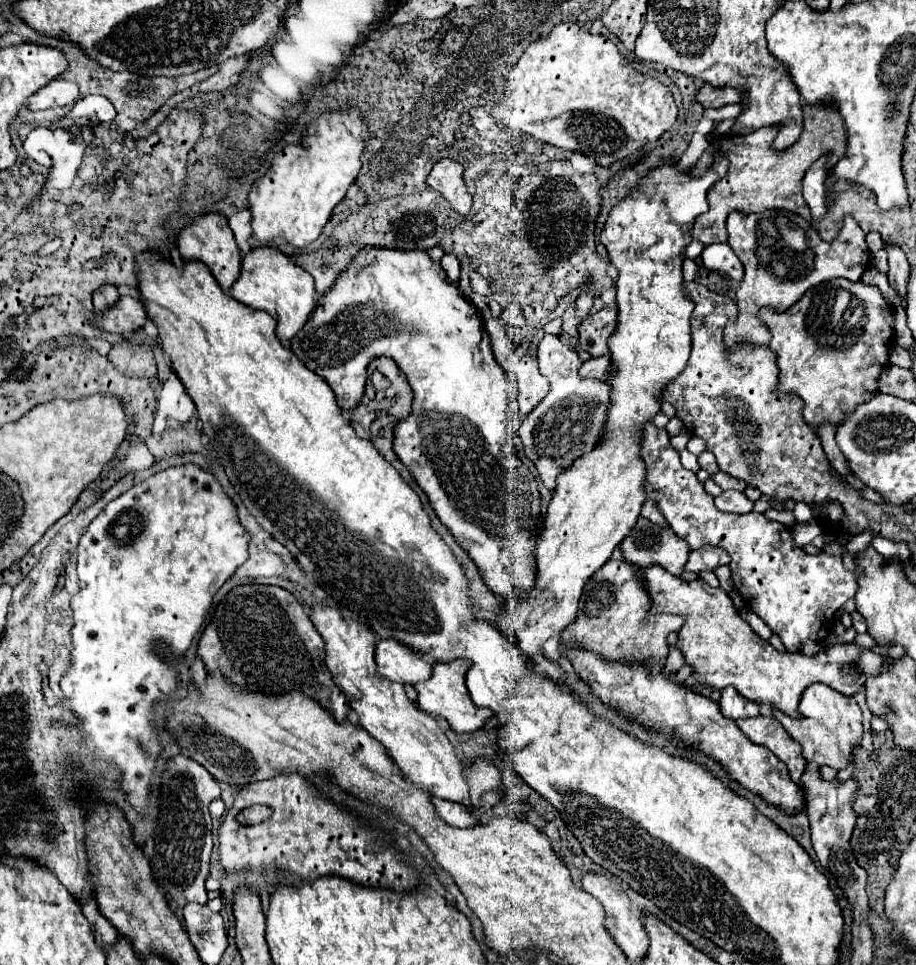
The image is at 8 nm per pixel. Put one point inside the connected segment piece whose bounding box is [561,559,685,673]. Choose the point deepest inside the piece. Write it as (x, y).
(614, 619)

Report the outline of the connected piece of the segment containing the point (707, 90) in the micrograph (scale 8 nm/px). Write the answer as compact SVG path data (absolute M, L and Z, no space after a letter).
M703 85L697 95L695 95L695 101L707 109L707 107L723 107L723 105L729 105L729 103L739 103L741 101L741 95L735 93L735 89L715 89L711 85Z

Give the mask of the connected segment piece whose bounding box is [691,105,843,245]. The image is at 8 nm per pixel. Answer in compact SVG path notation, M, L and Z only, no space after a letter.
M803 105L803 131L793 149L789 149L787 153L771 153L773 137L775 127L759 129L743 137L721 137L713 149L709 147L703 153L699 163L691 169L693 175L701 175L703 171L699 169L711 167L713 151L721 151L721 155L729 159L729 171L709 189L709 211L695 219L691 231L691 237L695 241L701 241L703 245L726 242L728 233L725 225L729 213L733 211L761 213L765 209L785 209L807 219L807 203L799 193L803 173L807 171L807 165L815 161L815 157L821 157L823 153L839 157L839 153L843 153L843 125L835 121L835 113L831 113L831 109L807 109L807 105Z

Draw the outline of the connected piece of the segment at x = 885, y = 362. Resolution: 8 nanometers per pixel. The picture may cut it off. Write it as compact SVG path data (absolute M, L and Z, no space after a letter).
M833 279L809 289L795 307L787 309L785 313L775 313L771 309L761 309L757 319L769 329L771 343L769 349L777 355L779 367L779 393L795 393L805 401L803 419L805 423L817 431L821 425L829 423L839 427L855 407L867 403L879 391L879 377L891 365L889 361L889 347L893 345L893 307L885 301L877 287L867 287L863 281L849 281L849 279Z

